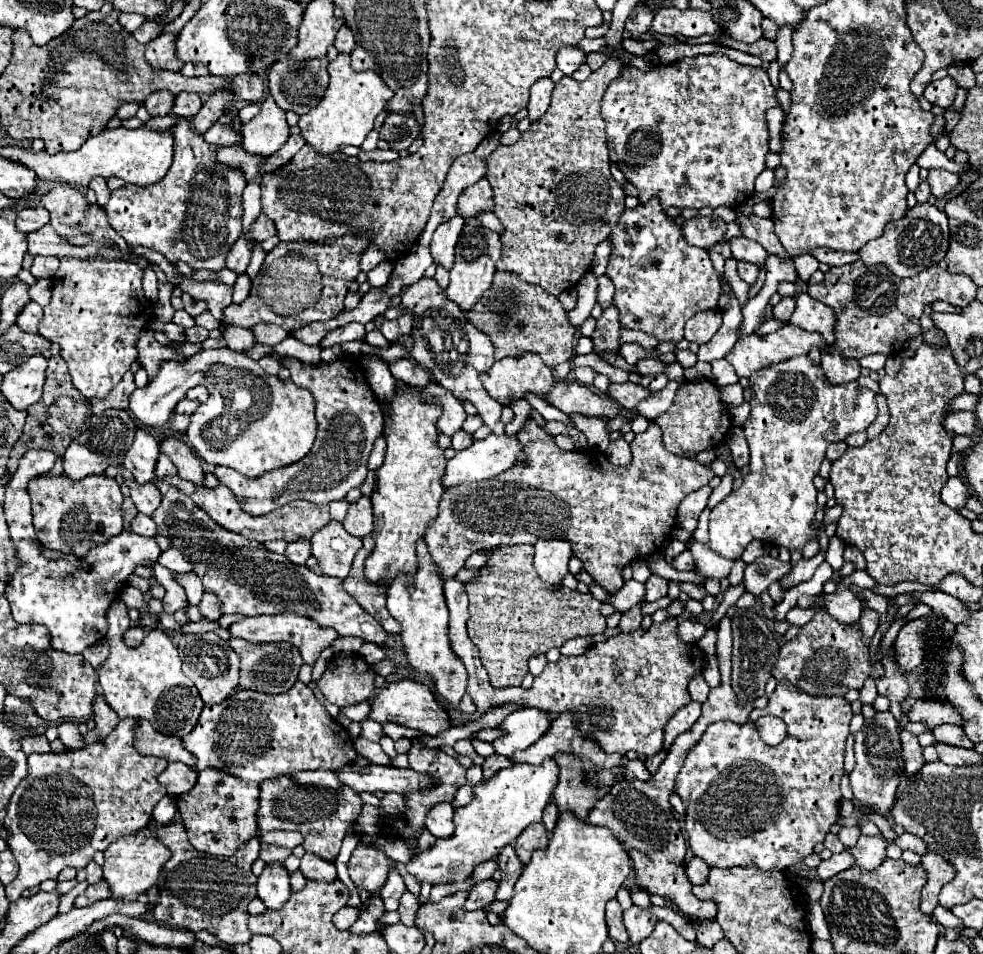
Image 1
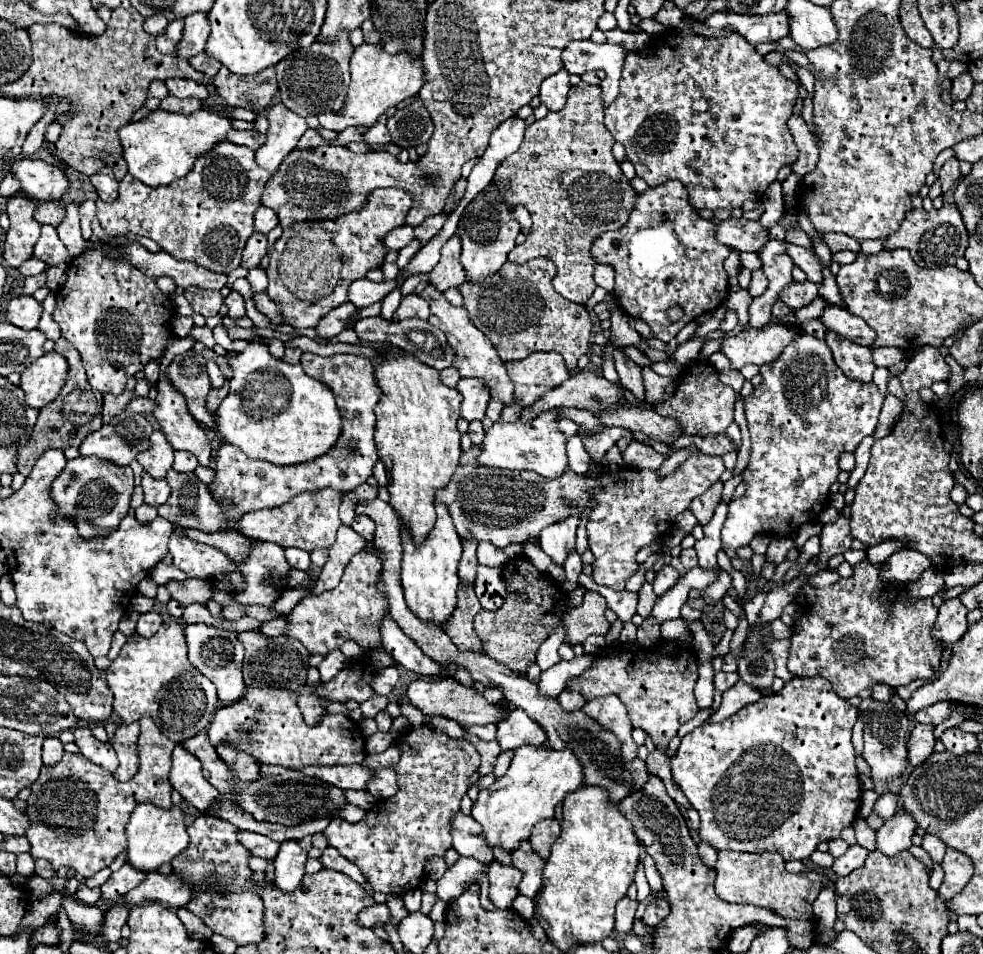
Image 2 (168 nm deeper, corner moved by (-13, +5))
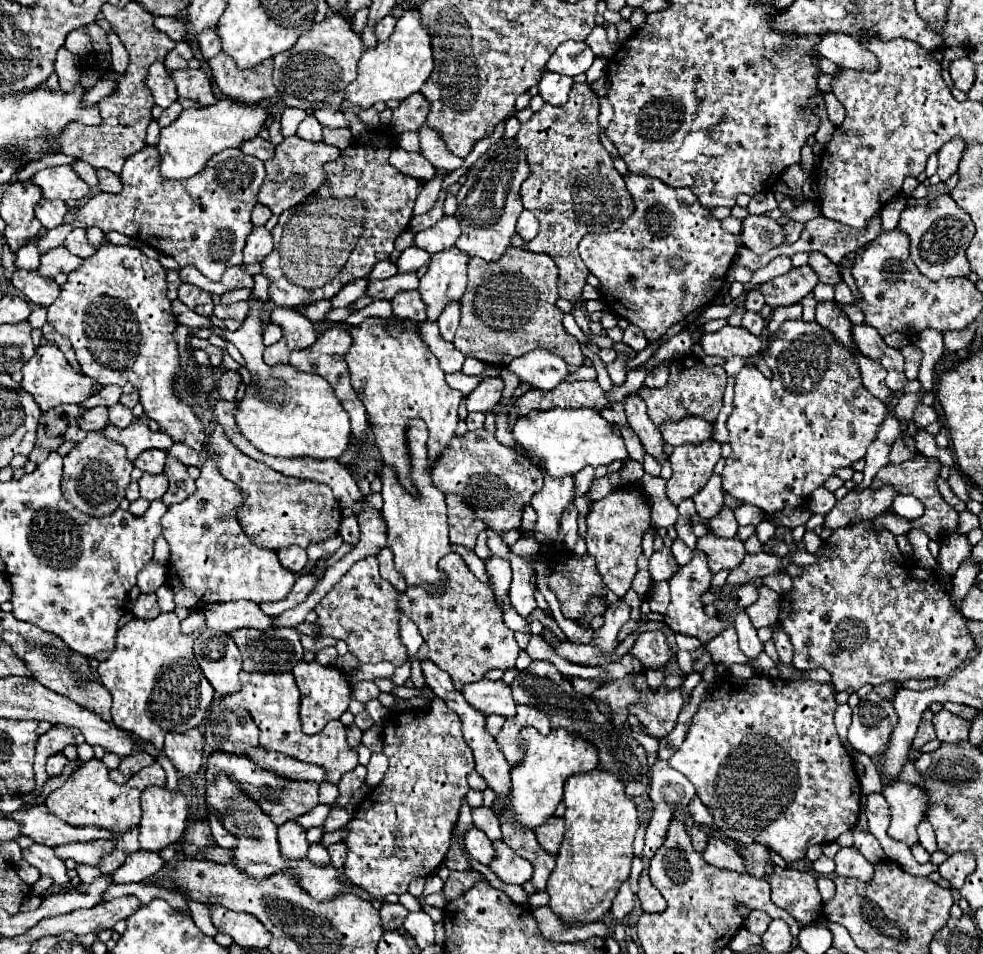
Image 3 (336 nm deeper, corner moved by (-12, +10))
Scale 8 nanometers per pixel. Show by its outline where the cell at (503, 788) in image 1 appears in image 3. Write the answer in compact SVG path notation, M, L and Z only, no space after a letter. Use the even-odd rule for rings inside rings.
M553 728L551 734L541 736L537 730L523 730L527 752L521 764L511 768L511 798L501 816L511 816L521 826L537 828L541 822L555 814L557 804L563 800L563 784L569 776L579 772L591 772L599 764L599 754L593 742L567 732L565 728Z

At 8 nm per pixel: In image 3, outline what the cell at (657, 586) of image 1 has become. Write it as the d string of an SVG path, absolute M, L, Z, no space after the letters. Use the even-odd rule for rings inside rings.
M661 548L661 550L653 552L653 556L649 558L649 574L651 574L653 582L669 580L677 570L679 570L679 564L675 562L669 548Z

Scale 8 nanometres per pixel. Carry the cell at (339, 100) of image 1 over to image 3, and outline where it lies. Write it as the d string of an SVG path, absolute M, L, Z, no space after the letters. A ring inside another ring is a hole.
M407 10L395 26L395 32L387 42L379 42L373 50L365 50L357 64L357 78L347 86L345 98L361 108L369 108L383 100L403 100L413 92L419 92L423 82L433 72L431 36L421 24L419 10Z

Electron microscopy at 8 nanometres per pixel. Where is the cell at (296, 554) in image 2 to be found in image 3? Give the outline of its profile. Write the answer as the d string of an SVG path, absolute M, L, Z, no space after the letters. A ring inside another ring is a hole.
M297 546L279 550L279 552L277 552L277 558L279 558L281 566L287 568L289 572L293 572L293 574L303 572L303 568L307 566L307 554L305 554L305 550L301 550L301 548L297 548Z

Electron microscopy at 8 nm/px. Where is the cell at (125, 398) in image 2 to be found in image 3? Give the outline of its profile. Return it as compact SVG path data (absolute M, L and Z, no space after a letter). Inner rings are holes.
M95 406L87 412L81 414L81 418L77 420L77 426L85 432L91 430L103 430L107 426L107 408L105 406Z

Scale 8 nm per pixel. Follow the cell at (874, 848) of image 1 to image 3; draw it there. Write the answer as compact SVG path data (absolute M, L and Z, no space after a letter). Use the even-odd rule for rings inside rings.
M893 780L883 788L883 796L891 810L889 838L905 842L907 846L917 844L917 826L925 820L929 810L927 794L915 784Z

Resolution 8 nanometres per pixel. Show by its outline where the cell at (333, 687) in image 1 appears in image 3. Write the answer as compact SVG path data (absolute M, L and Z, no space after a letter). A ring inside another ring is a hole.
M317 660L313 662L297 662L293 668L295 682L301 692L301 706L299 706L299 716L301 716L301 730L305 734L317 734L323 730L323 726L331 720L339 720L339 716L347 710L349 700L351 700L351 684L343 676L343 672L335 666L323 666Z

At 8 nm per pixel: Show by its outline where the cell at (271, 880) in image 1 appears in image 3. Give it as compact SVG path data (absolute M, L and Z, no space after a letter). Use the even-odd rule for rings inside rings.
M295 820L285 822L279 828L279 844L281 844L281 852L285 854L285 858L289 858L289 860L305 858L307 848L309 848L309 842L305 838L305 828L301 824L297 824Z

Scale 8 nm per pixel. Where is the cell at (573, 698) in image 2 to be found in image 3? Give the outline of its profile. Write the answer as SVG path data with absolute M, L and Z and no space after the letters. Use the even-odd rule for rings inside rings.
M575 678L575 680L573 680L573 686L575 686L575 690L581 692L581 694L591 694L591 692L595 692L595 690L601 686L601 682L599 682L599 680Z

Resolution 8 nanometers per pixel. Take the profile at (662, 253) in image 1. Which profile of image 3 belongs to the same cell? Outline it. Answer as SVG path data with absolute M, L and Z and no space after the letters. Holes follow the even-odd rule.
M627 172L623 174L625 186L635 202L633 216L621 224L617 232L611 234L587 234L579 242L581 260L587 264L589 272L599 278L601 300L607 310L619 318L629 320L641 328L645 338L661 338L673 324L683 322L689 314L713 302L723 288L727 270L737 256L735 236L721 228L721 222L711 214L709 208L701 206L697 196L689 188L669 188L661 180Z

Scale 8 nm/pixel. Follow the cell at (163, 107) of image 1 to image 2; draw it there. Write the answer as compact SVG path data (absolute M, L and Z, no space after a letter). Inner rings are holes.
M168 79L166 87L178 99L186 99L186 97L206 99L208 97L206 87L200 85L200 83L196 83L196 81L190 81L190 79Z

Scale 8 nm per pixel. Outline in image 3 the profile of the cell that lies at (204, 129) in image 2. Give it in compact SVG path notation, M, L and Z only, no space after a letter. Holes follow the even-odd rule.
M229 98L219 100L207 108L189 108L167 128L161 128L161 140L157 150L161 154L161 176L163 178L191 178L199 174L207 162L227 148L241 148L243 142L259 136L267 122L267 110L263 106L247 106Z

